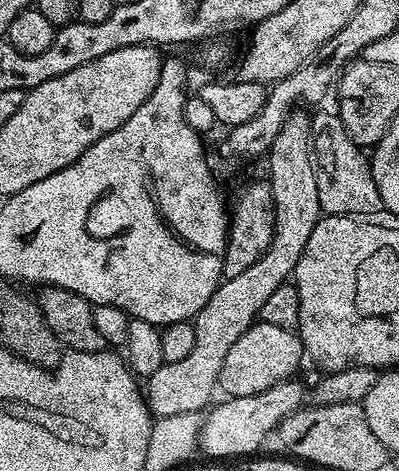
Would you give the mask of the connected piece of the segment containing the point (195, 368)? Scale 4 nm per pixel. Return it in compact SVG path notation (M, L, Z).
M293 110L286 118L286 122L282 122L282 130L278 130L274 142L268 147L266 153L266 161L268 160L266 182L270 186L274 202L274 234L270 246L266 254L262 254L262 258L254 262L254 266L246 266L246 270L242 270L242 274L237 276L221 279L214 294L210 294L210 302L206 302L206 306L202 306L200 313L194 317L196 341L192 353L187 358L182 358L182 362L164 363L161 368L154 370L152 376L147 377L146 403L153 417L190 414L191 412L200 414L209 407L208 399L211 398L212 391L214 393L217 391L222 374L222 362L226 362L226 354L230 354L234 342L238 342L238 338L242 338L242 334L246 334L246 330L250 330L250 326L260 320L262 305L268 301L270 294L274 294L278 286L289 283L293 279L298 262L302 258L302 250L306 250L306 242L310 242L310 233L322 219L318 202L316 164L312 160L312 116L300 111L304 110Z

